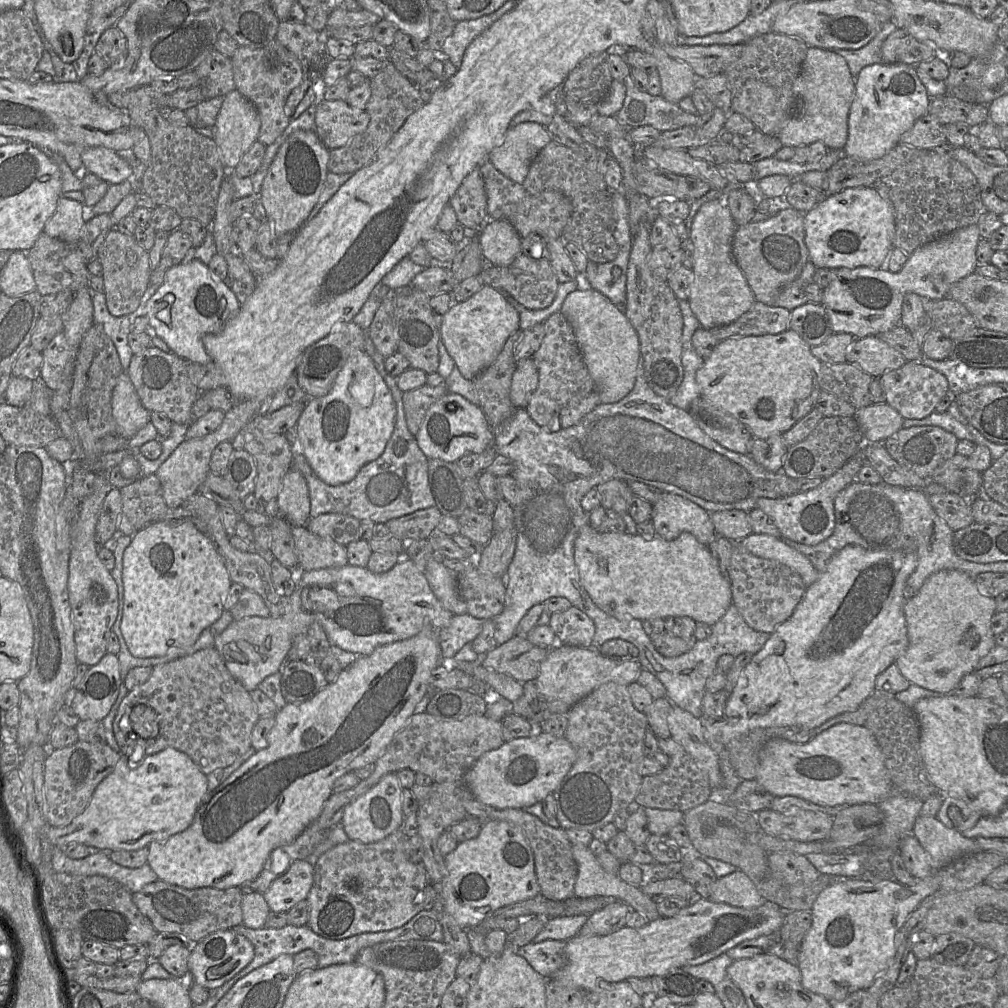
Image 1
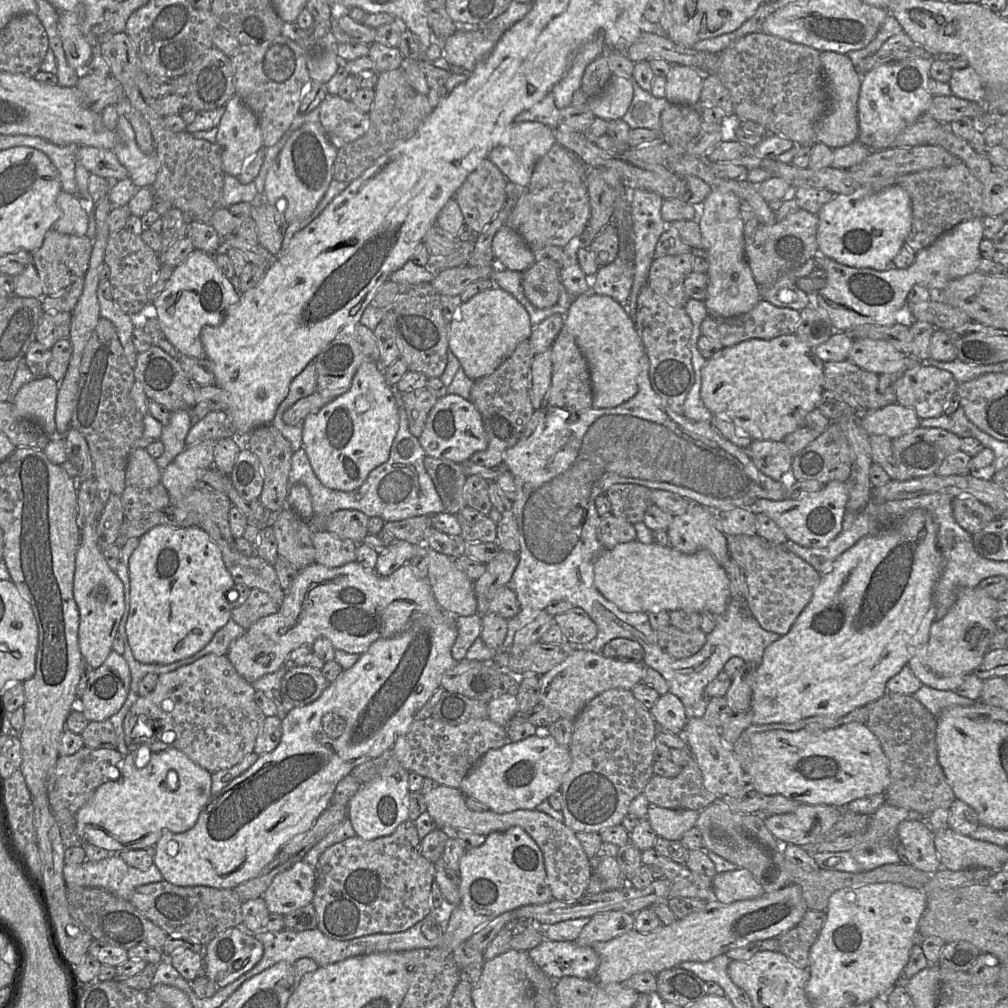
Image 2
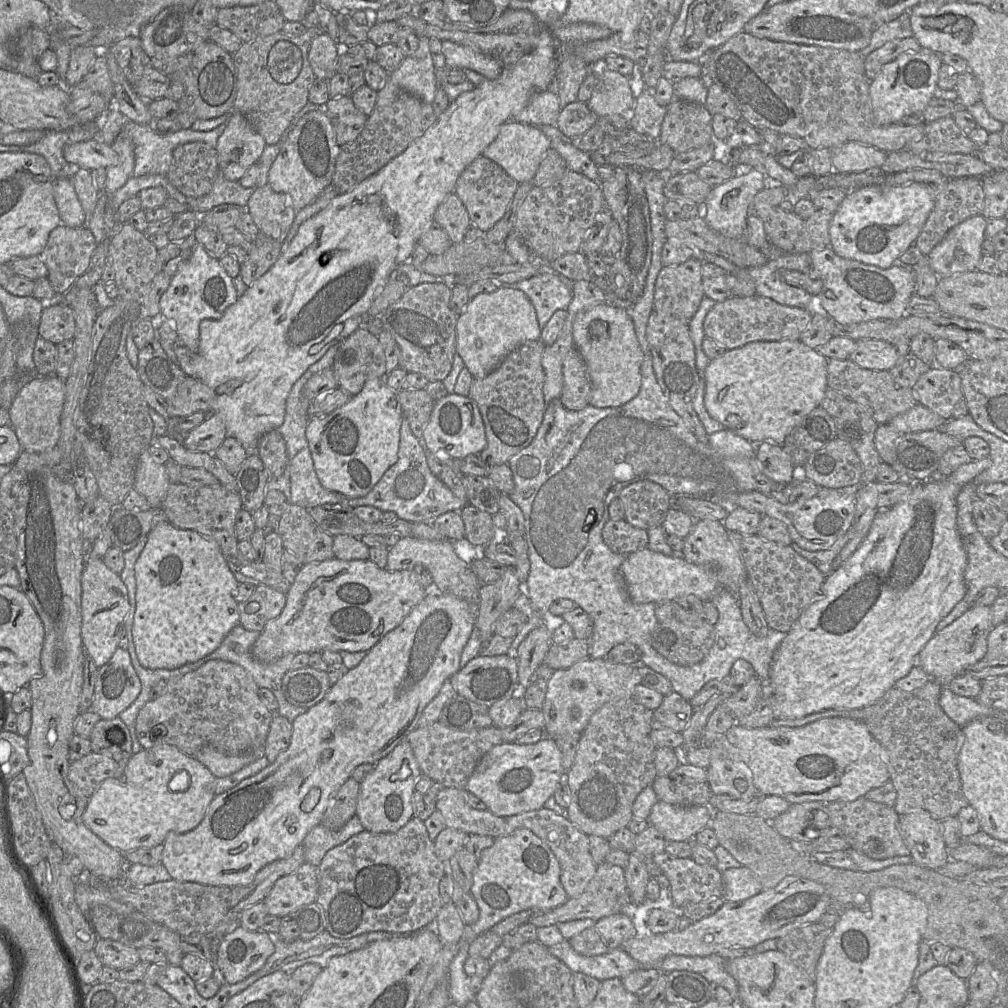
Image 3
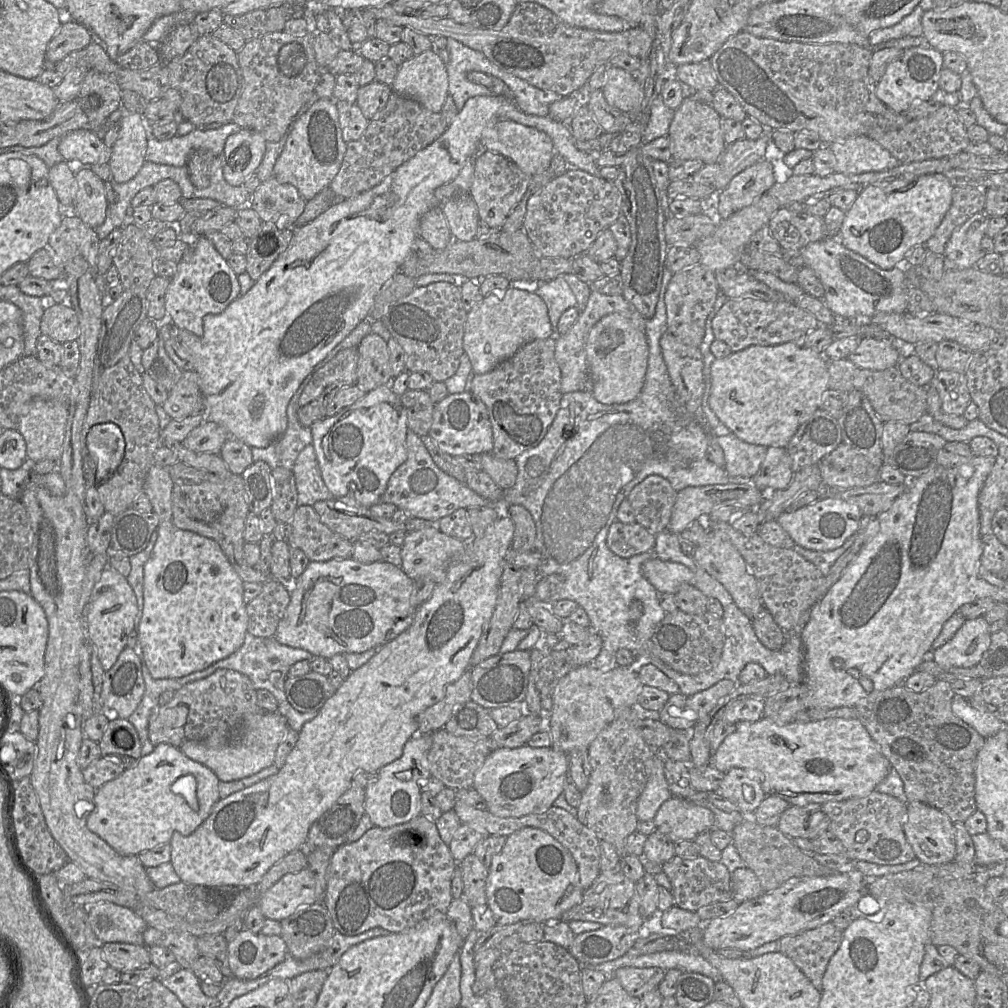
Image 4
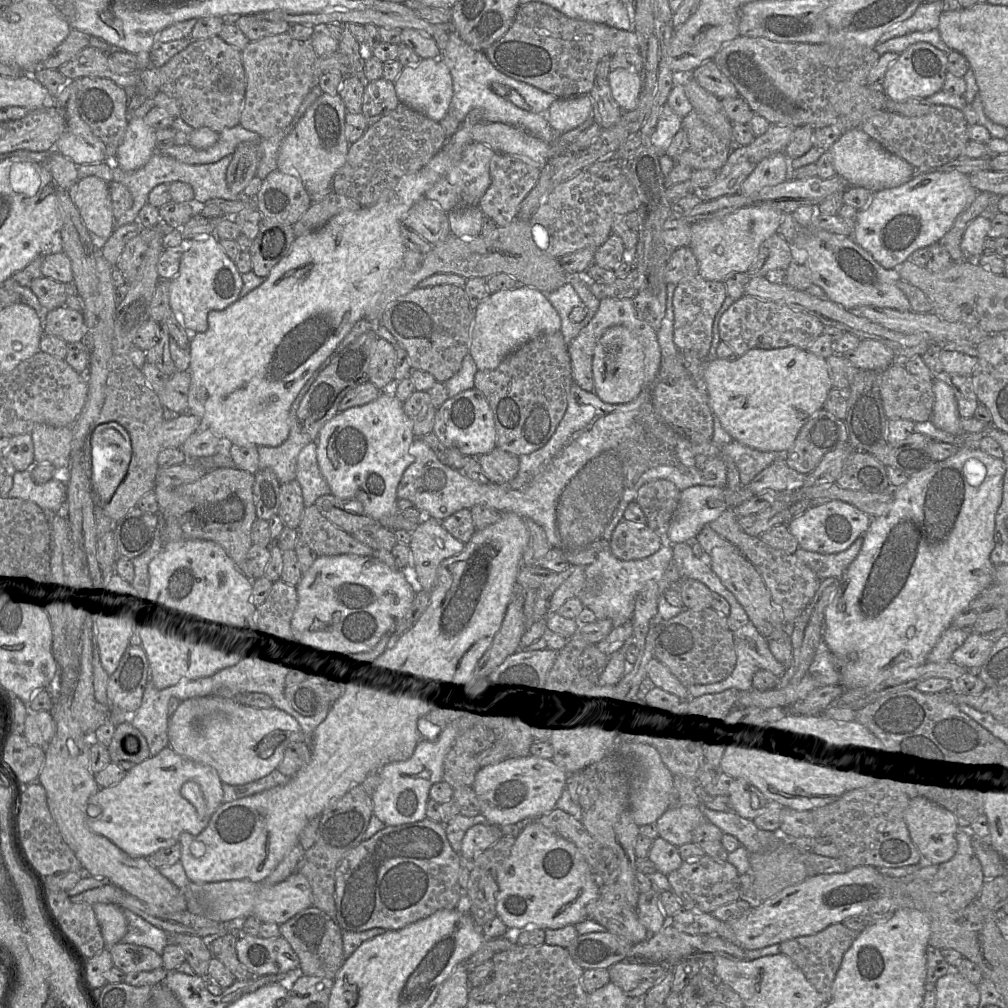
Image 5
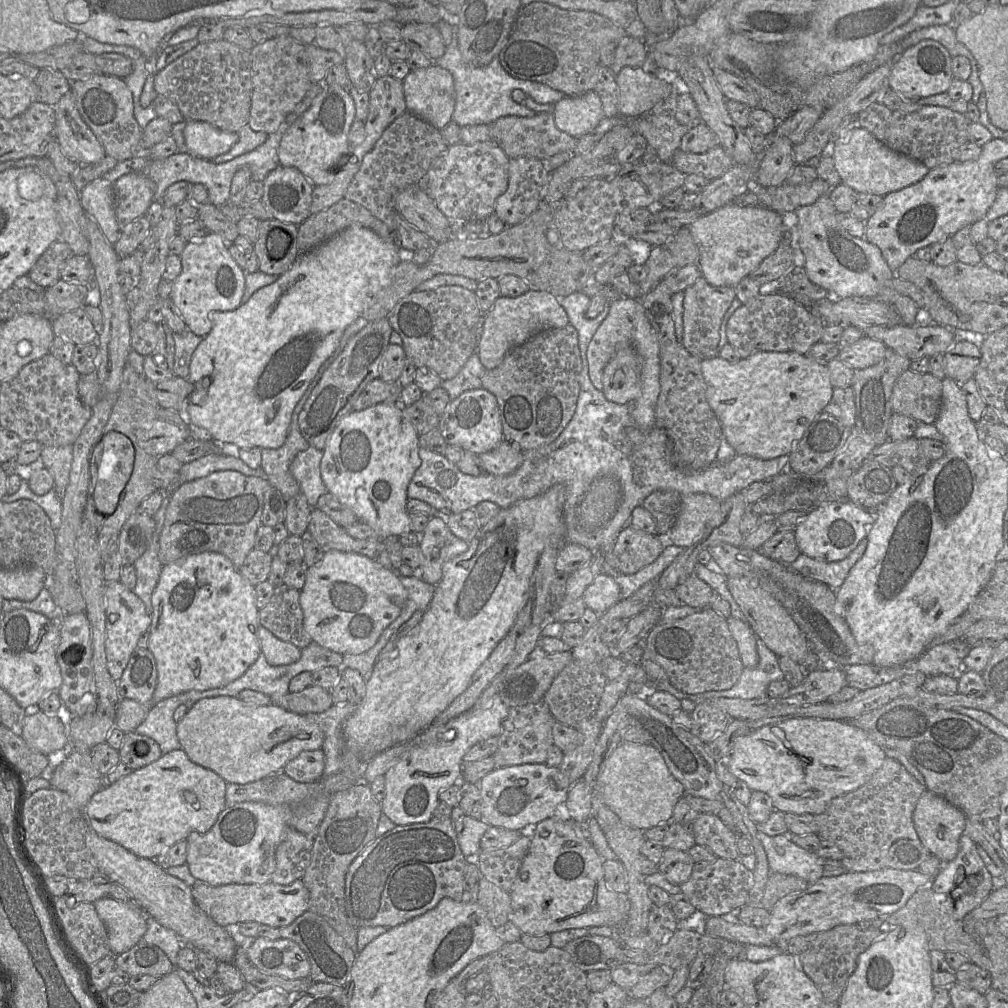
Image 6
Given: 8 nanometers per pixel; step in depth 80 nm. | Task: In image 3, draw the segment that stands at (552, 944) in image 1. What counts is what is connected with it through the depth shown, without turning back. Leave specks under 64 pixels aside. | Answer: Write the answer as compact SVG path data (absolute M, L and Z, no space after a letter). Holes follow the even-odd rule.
M566 939L548 948L550 953L563 961L573 973L581 972L599 981L622 978L629 972L642 968L641 964L622 948L597 956L585 956L575 951Z

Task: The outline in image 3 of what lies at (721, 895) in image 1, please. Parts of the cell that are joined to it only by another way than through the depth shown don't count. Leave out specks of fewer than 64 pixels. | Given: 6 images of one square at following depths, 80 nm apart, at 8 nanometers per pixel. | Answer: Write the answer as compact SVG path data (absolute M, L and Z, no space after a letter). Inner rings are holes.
M745 867L729 868L722 872L723 894L726 902L746 900L760 893L763 886L754 872Z

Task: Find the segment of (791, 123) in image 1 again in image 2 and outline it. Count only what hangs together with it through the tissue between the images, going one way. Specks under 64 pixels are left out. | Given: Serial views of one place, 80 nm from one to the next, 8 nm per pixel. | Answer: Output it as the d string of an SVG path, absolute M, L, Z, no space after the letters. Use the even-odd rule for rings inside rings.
M822 51L820 52L820 60L828 101L825 113L816 123L816 142L821 142L834 149L858 140L858 98L861 76L847 53Z

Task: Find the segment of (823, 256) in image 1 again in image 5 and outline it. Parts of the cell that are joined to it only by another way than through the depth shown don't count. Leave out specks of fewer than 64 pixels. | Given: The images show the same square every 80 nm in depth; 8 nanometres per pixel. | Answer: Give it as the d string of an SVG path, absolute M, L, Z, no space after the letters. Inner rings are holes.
M959 171L916 174L898 187L874 192L869 206L858 211L852 240L868 251L881 266L894 269L915 250L939 242L978 192L971 185L969 175Z

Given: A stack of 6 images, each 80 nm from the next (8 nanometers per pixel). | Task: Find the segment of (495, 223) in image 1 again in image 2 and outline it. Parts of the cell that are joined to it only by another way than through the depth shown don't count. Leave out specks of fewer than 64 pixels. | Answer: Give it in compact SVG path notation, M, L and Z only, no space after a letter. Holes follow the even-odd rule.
M508 224L494 235L492 251L498 267L510 271L524 272L535 262L530 247Z

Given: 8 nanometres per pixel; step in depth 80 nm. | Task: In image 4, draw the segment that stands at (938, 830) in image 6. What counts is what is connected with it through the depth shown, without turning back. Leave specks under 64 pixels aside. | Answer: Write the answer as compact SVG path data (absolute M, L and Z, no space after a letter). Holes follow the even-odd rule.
M920 801L907 805L903 829L915 857L927 865L939 865L954 860L955 829L949 816Z

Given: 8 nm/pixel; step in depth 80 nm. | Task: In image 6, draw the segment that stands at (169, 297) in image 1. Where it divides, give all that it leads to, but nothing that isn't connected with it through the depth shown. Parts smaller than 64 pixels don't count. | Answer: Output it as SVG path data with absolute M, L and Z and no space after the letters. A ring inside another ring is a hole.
M215 232L186 242L181 253L181 263L181 273L172 283L171 299L187 328L205 337L213 326L211 311L232 311L242 304L246 272L230 255L228 243Z

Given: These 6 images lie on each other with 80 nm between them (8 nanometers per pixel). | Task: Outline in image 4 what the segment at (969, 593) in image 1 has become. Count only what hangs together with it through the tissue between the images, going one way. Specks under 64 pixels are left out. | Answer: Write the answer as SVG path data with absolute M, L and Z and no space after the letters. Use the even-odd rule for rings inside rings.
M983 616L967 619L951 640L929 652L927 658L941 667L976 666L991 644L991 634Z

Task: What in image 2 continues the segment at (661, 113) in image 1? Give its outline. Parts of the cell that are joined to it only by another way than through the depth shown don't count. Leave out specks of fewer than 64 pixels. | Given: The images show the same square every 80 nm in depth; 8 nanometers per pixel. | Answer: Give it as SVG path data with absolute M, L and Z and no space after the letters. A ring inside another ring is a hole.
M636 82L633 83L633 98L622 117L630 129L647 128L656 132L661 130L661 113L670 103L665 98L656 98L643 90Z

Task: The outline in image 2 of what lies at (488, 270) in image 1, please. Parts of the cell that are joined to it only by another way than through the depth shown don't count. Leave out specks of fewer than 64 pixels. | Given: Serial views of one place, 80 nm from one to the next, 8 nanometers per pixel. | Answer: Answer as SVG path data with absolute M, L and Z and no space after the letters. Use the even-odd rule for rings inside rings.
M535 261L523 272L522 286L525 297L532 305L540 309L551 307L560 294L559 270Z

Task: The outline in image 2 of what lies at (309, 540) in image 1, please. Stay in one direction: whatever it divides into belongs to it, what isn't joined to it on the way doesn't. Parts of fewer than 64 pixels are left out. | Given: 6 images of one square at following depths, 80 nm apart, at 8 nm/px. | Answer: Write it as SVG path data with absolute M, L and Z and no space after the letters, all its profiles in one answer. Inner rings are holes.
M314 531L312 544L317 564L336 568L356 561L358 544L350 539L341 539L336 534L327 531Z

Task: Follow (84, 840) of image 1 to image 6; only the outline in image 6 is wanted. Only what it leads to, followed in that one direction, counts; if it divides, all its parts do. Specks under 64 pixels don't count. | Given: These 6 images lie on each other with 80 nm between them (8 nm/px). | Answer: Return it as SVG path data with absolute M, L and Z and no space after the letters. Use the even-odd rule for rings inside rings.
M180 748L96 792L85 807L85 816L99 836L114 841L131 853L155 860L164 850L186 840L191 832L208 832L226 808L226 782L214 771L192 762Z

